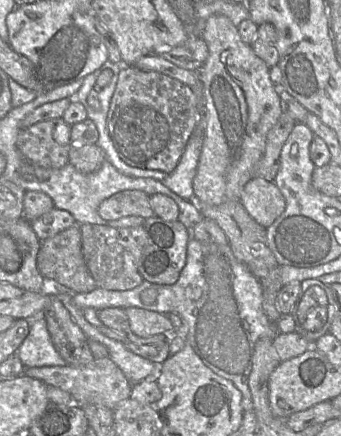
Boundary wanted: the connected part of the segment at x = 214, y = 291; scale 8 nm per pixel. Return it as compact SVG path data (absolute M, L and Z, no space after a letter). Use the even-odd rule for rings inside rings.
M193 229L188 230L190 239L187 245L186 264L180 273L179 279L174 284L160 285L143 280L139 286L130 290L107 290L102 287L96 287L90 292L74 293L72 302L81 309L88 307L96 310L110 307L139 307L163 314L178 314L182 319L182 323L186 323L188 326L186 342L190 343L194 352L210 370L218 376L230 380L241 392L243 410L251 410L253 409L253 404L248 380L252 369L254 346L260 338L274 338L279 333L277 323L275 326L263 311L263 294L260 281L234 256L230 245L200 242L193 237ZM187 286L199 287L202 290L200 299L192 300L187 298L185 295ZM148 288L158 291L156 302L150 305L141 300L141 293Z

